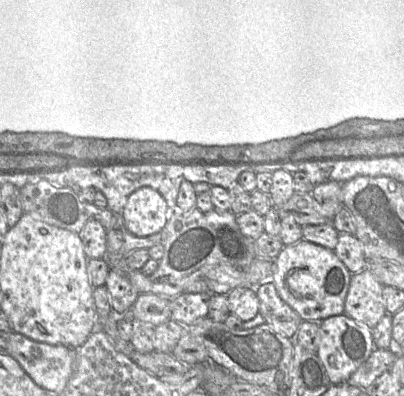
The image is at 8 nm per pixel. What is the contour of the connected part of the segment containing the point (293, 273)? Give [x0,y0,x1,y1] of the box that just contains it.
[271,239,352,322]

